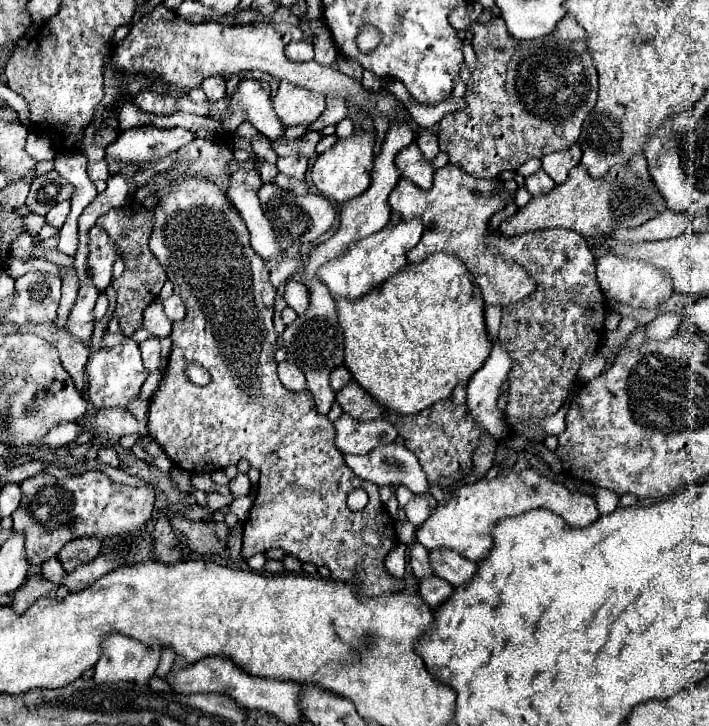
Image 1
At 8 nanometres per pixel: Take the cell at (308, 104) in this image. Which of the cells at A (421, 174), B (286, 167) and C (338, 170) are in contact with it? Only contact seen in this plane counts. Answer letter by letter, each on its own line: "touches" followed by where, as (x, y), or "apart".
A: apart
B: apart
C: apart

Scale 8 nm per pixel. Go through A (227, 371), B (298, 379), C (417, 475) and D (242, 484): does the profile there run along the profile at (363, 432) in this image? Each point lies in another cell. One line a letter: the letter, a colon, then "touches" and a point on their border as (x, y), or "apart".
A: touches (334, 440)
B: apart
C: touches (369, 451)
D: apart

